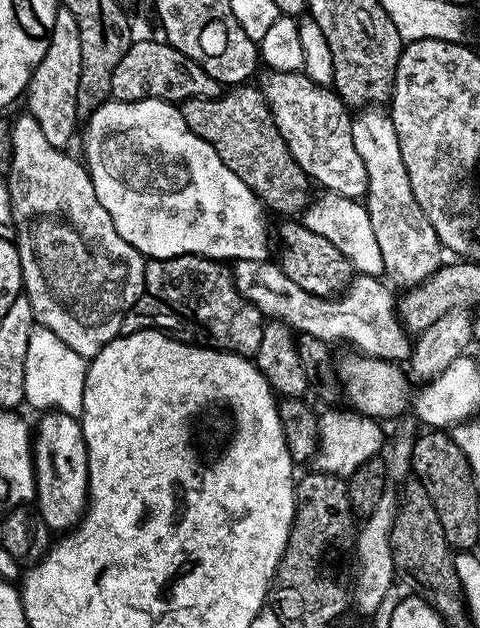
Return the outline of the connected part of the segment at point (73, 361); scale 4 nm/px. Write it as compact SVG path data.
M35 326L27 342L27 375L23 378L25 404L40 410L56 410L80 417L83 410L86 357L75 354L63 338L55 338L51 330Z

